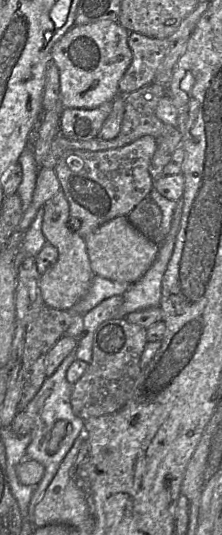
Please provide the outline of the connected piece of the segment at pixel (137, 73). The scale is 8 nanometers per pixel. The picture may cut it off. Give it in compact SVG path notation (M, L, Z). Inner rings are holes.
M135 32L128 34L127 43L132 59L118 84L122 95L152 83L168 49L168 39L150 38Z

